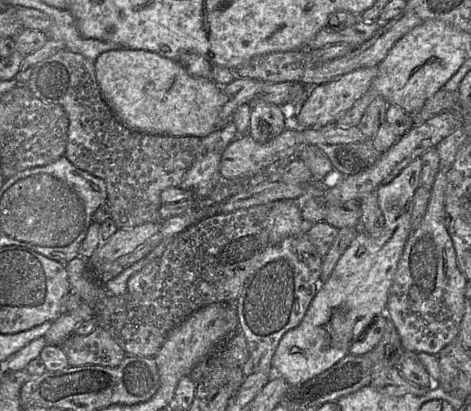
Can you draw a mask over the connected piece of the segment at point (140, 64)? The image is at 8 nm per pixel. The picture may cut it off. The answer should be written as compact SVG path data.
M111 50L98 56L95 74L114 117L132 131L203 138L225 126L219 118L226 101L222 87L212 79L191 76L177 60L146 50Z

